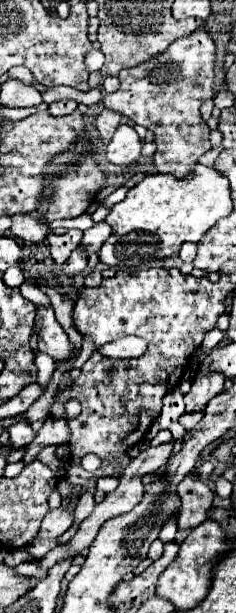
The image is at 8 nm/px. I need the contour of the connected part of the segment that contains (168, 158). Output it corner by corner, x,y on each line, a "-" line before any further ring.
199,29
191,37
171,43
171,47
159,57
153,57
139,67
123,69
119,73
119,91
105,95
103,105
107,109
121,113
135,125
143,125
155,133
157,151
153,155
153,163
159,173
183,179
195,169
197,159
211,149
211,129
201,119
199,107
203,101
213,97
213,67
215,43
205,29

